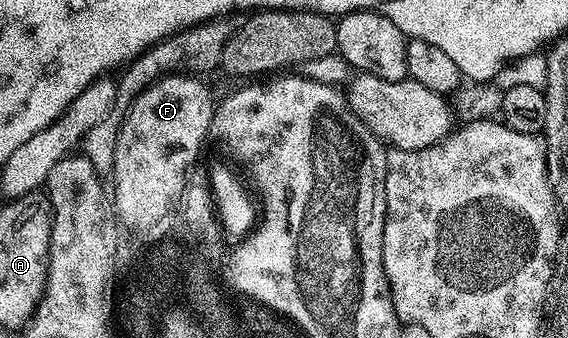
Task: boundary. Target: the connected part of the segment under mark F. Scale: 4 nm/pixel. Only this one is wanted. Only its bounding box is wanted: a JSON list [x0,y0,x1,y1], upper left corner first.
[113,75,217,225]

